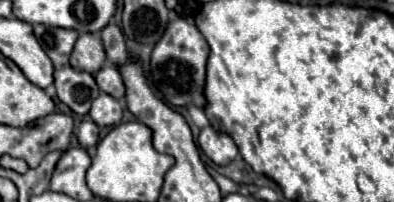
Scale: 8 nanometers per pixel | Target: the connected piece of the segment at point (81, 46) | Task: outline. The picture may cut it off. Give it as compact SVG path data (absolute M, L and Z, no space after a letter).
M83 32L77 38L75 48L71 52L71 66L73 68L83 68L83 70L93 74L105 62L107 62L107 56L105 56L105 48L103 48L103 42L101 42L99 34Z

